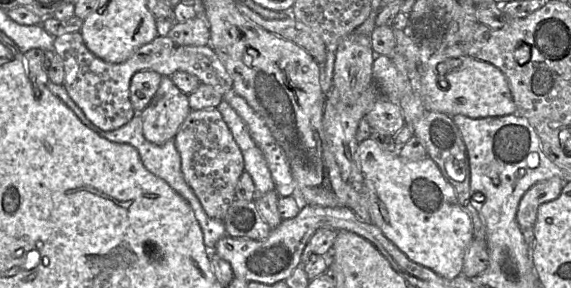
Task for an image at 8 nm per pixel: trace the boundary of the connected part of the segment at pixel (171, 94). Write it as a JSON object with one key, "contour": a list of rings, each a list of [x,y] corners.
{"contour":[[[162,76],[159,88],[151,102],[140,114],[145,138],[156,145],[163,145],[175,138],[179,128],[190,112],[189,96],[173,83],[170,77]]]}

